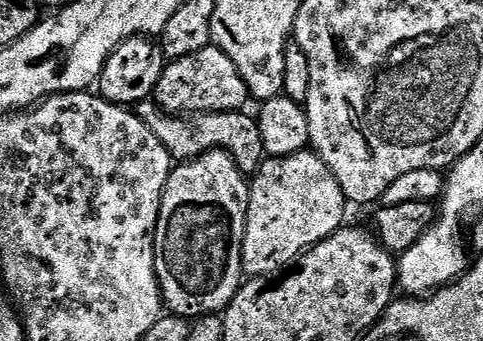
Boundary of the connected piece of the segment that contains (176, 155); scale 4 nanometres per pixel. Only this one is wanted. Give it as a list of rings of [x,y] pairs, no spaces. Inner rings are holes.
[[[152,98],[141,101],[136,105],[135,111],[147,130],[151,130],[151,134],[155,134],[155,138],[159,138],[163,146],[167,146],[174,161],[194,160],[195,157],[218,148],[231,154],[241,172],[253,174],[266,159],[263,134],[259,134],[256,119],[252,115],[248,116],[248,111],[190,112],[183,116],[170,116]]]

